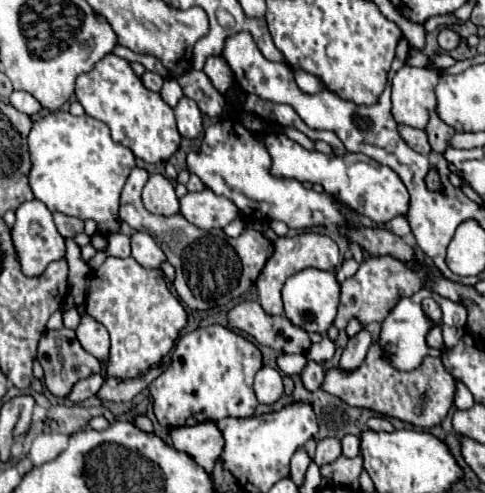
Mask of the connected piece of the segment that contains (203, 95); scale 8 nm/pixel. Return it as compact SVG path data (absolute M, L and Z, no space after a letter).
M187 71L183 75L175 75L175 81L181 85L183 95L193 99L201 113L209 115L209 117L219 117L223 111L223 105L227 103L225 97L213 87L211 79L203 73L203 71Z

